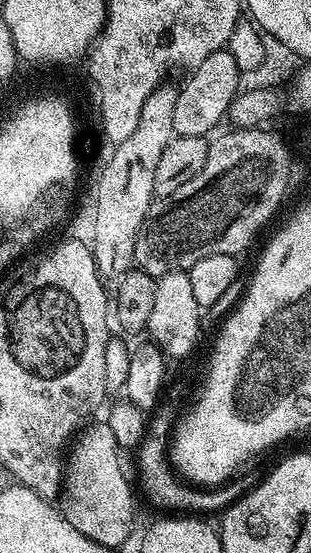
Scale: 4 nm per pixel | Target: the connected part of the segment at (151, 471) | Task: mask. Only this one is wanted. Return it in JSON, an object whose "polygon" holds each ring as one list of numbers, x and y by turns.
{"polygon":[[173,384,167,385,165,387,164,393,158,405,154,407,152,413,149,415,148,421,146,424,146,430,143,433,143,440,141,443,139,443,136,449,136,455,138,455,138,482,139,482,139,483,137,482,137,485,140,487,140,490,141,490,140,485,142,485,142,490,144,493,146,493,147,500,150,501,151,504,154,505,156,509,162,510,158,512,177,512,179,515,182,515,182,516,211,516,210,514,214,514,214,513,216,513,215,515,217,515,219,512,225,511,226,507,232,505,233,502,237,502,238,499,241,498,243,494,247,494,248,491,254,489,254,487,258,485,260,478,259,478,259,475,256,476,254,474,246,474,247,472,242,472,237,475,236,480,224,482,220,486,212,486,212,487,207,488,205,486,196,486,192,482,187,482,186,479,183,478,181,474,177,473,174,469,173,462,170,461,170,443,173,439,174,428,178,424,178,419,182,417,184,411,187,409,187,406,188,406,188,397,186,398,186,390,184,387,173,386]]}

